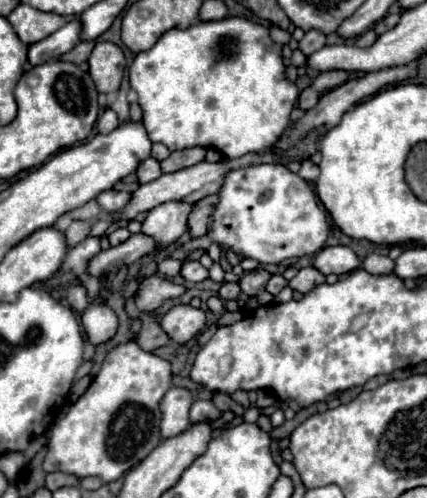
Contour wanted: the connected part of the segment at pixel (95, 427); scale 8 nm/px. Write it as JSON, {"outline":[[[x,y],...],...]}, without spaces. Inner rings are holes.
{"outline":[[[133,340],[113,348],[87,392],[51,426],[45,472],[67,472],[81,478],[99,476],[103,482],[123,476],[159,446],[159,400],[169,388],[171,368],[167,360],[143,352]]]}

